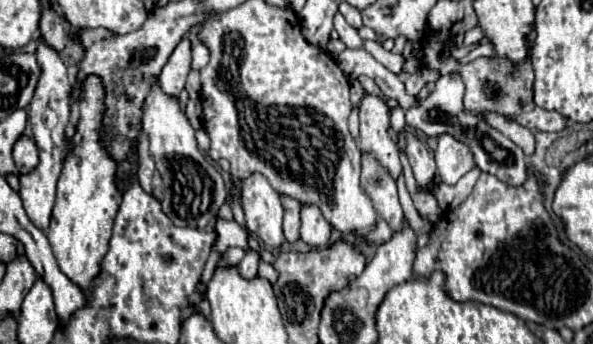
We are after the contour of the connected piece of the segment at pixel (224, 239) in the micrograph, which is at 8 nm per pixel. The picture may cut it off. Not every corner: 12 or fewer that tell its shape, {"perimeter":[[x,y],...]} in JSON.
{"perimeter":[[217,216],[217,244],[209,264],[229,247],[250,250],[247,232]]}

